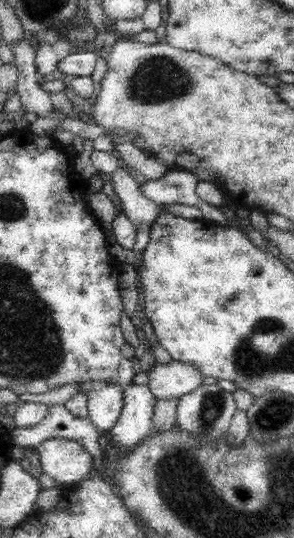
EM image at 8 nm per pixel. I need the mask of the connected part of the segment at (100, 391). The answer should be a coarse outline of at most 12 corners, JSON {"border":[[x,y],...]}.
{"border":[[117,382],[95,386],[88,393],[90,423],[110,431],[123,408]]}

